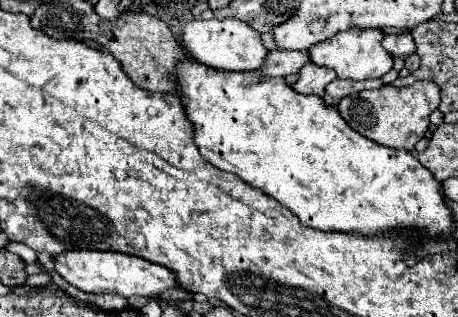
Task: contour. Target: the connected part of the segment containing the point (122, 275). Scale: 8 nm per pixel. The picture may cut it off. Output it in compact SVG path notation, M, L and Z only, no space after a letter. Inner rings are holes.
M74 250L62 252L52 256L56 272L72 286L80 288L82 292L92 294L120 294L124 298L130 296L158 296L166 288L176 286L176 278L172 278L168 268L160 268L138 256L128 256L120 252L88 252L88 250Z

